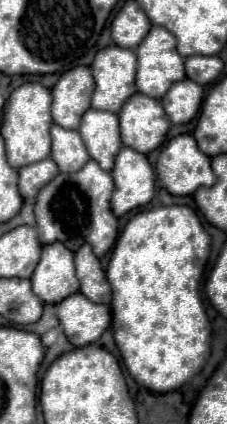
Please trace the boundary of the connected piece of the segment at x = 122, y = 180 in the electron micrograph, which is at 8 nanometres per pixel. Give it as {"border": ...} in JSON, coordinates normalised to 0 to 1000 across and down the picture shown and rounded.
{"border":[[[573,347],[529,351],[493,417],[511,436],[493,460],[493,498],[511,512],[639,486],[678,460],[670,394],[643,366]]]}

